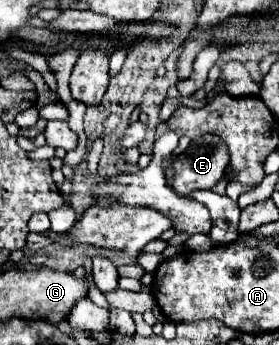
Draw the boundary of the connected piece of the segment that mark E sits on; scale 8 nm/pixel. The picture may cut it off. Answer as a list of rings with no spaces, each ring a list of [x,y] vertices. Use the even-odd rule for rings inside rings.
[[[206,134],[200,138],[194,138],[188,146],[186,152],[178,154],[176,160],[172,162],[172,190],[176,190],[176,194],[180,196],[190,196],[194,190],[210,190],[222,176],[226,170],[226,162],[230,162],[228,154],[226,154],[226,146],[222,146],[222,140],[214,134]]]

